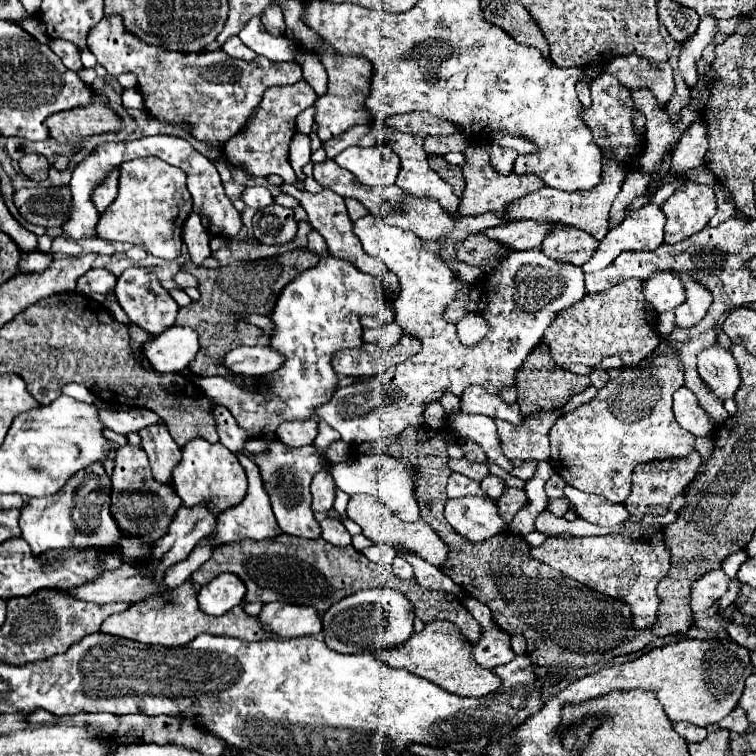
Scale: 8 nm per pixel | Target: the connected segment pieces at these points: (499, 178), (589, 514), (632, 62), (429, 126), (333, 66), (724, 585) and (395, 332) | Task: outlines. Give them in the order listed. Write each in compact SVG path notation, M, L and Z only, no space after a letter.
M469 145L465 149L465 157L467 157L467 163L463 165L465 195L461 197L459 205L461 215L477 217L481 213L505 213L509 203L545 187L545 181L537 175L517 175L517 173L497 175L497 171L493 171L489 163L489 145Z
M571 485L565 487L565 495L573 503L577 517L589 523L595 523L601 527L613 527L623 523L629 517L623 503L611 503L609 499L603 499L601 495L585 495Z
M627 55L609 61L605 71L615 75L627 89L649 89L663 109L667 107L675 91L673 69L669 67L669 63L657 65L649 63L645 57Z
M419 111L389 117L387 125L395 127L403 133L415 133L415 135L423 135L423 137L425 135L449 135L449 133L457 131L457 127L453 127L453 123L445 123L429 113L419 113Z
M317 53L323 67L329 75L327 93L321 95L313 107L315 107L315 123L319 125L319 139L329 141L331 137L341 135L353 125L371 125L375 119L371 111L365 107L365 97L369 97L371 91L371 79L373 79L373 65L363 55L339 55L339 53Z
M721 569L705 573L697 581L697 585L693 585L693 589L691 589L691 609L693 609L693 613L711 609L727 593L729 585L731 585L731 579Z
M387 323L387 325L381 325L381 329L379 329L379 341L377 343L381 347L393 347L401 339L401 335L403 335L403 331L401 331L399 325Z

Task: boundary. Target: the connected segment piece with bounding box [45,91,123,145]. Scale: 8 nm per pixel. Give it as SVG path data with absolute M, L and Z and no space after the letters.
M93 91L91 103L87 107L75 107L69 111L53 113L45 119L45 127L57 143L65 145L83 141L93 135L115 133L123 127L123 121L109 107L107 97Z

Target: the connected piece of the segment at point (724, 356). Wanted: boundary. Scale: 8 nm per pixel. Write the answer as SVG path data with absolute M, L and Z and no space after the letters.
M709 347L699 353L699 377L709 391L721 399L733 399L739 387L739 369L731 351L721 347Z

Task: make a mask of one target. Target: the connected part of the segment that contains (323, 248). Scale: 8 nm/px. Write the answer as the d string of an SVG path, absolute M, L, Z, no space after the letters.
M311 228L308 233L308 248L316 255L327 255L328 250L324 238L319 234L315 228Z

